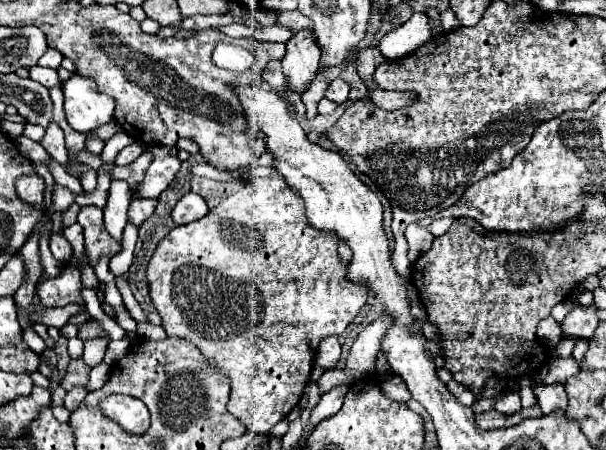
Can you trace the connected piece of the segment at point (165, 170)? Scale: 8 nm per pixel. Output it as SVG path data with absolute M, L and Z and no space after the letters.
M158 147L154 151L154 161L150 163L144 181L138 183L138 187L134 187L130 191L132 199L142 199L142 197L150 197L156 199L174 179L176 171L180 169L180 161L176 155L176 147Z

